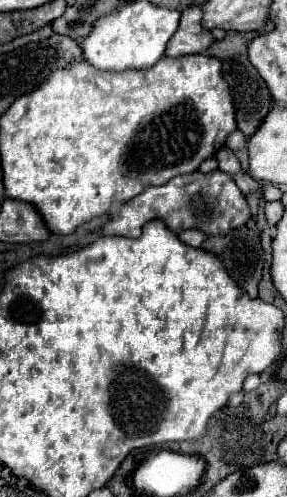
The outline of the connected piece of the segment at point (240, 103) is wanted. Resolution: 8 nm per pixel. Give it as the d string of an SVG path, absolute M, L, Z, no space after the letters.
M271 20L257 32L227 32L223 40L215 40L213 46L207 48L209 56L217 56L223 60L223 78L227 80L229 88L231 88L231 96L235 102L235 110L237 110L237 128L249 138L255 134L255 130L259 128L261 120L267 116L267 112L271 110L271 94L263 82L263 78L259 76L259 72L253 68L253 64L249 62L247 56L247 46L253 38L267 34L271 30Z

